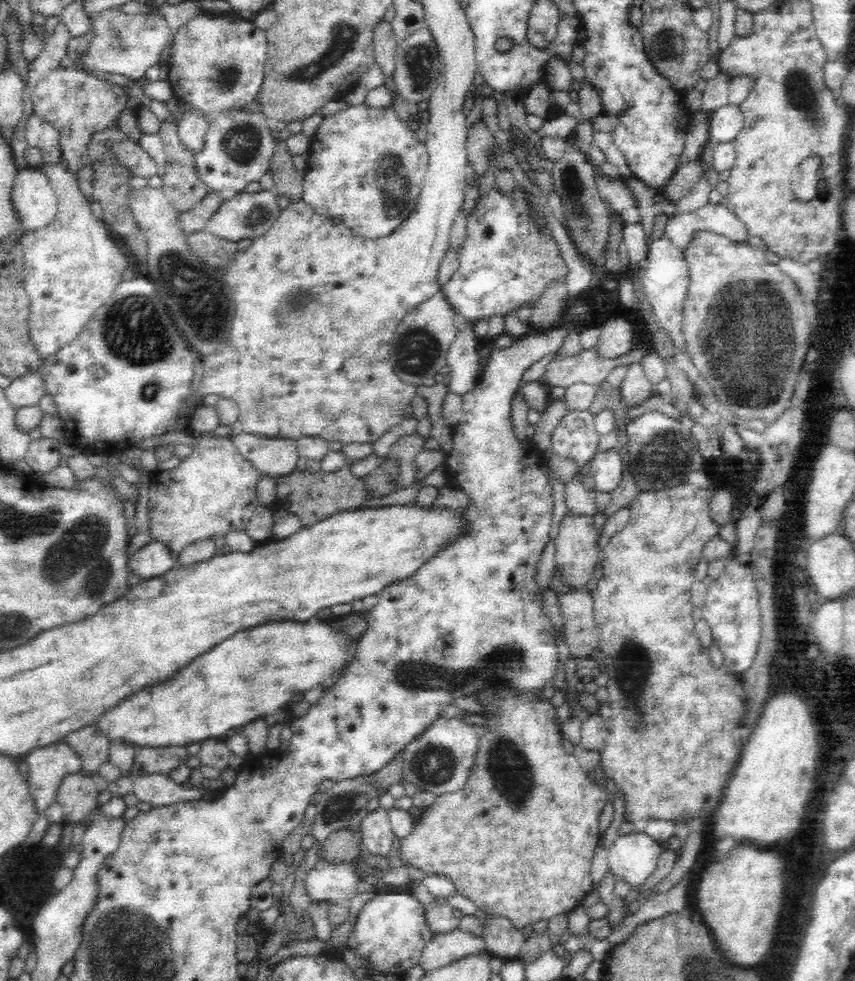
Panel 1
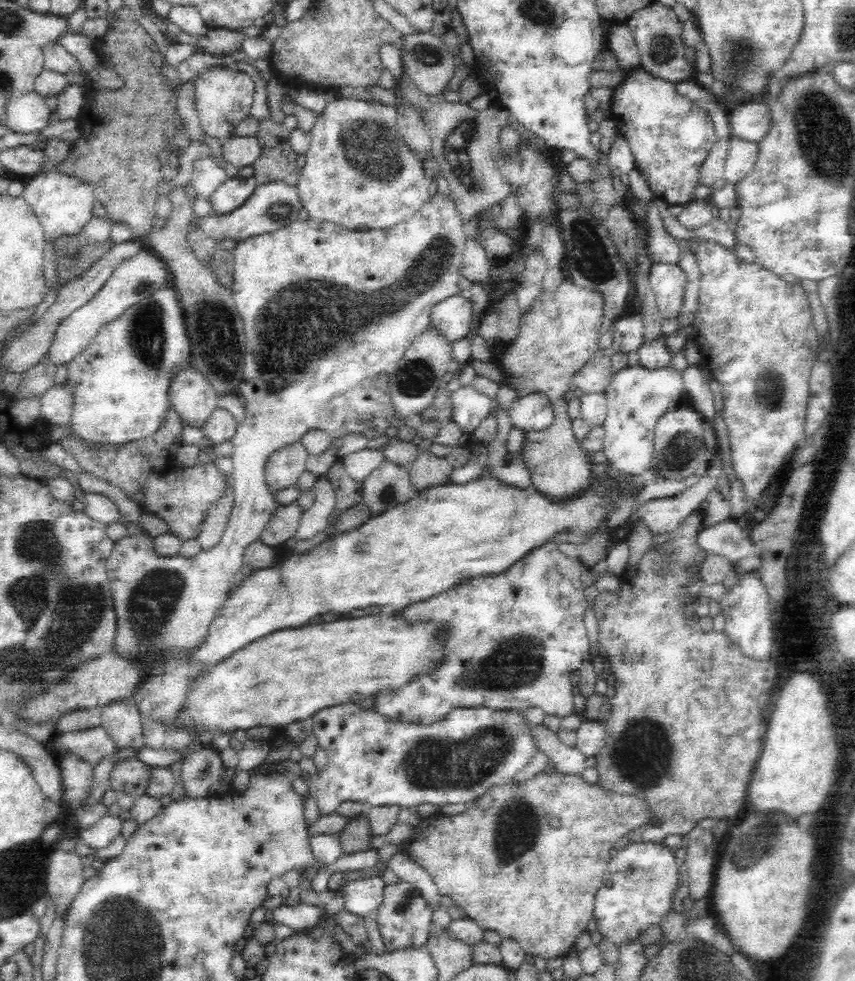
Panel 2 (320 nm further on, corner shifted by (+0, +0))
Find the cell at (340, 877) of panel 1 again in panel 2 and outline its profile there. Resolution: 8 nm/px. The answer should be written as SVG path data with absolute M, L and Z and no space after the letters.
M382 877L358 878L345 884L342 896L344 908L361 916L376 911L383 900L382 893L386 884Z

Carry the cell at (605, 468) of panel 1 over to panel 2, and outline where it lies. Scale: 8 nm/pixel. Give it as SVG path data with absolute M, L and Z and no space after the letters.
M628 365L613 375L604 393L607 414L602 424L606 431L602 451L610 468L618 474L639 475L650 466L656 420L668 410L674 410L677 401L686 394L682 375L670 366L646 370Z

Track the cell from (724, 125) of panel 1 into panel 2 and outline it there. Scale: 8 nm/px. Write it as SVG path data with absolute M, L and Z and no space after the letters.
M757 100L740 104L731 104L727 112L728 127L731 137L747 142L760 141L768 131L770 116L767 107Z

